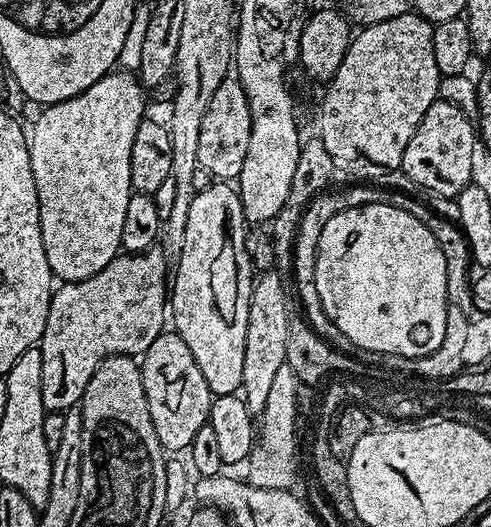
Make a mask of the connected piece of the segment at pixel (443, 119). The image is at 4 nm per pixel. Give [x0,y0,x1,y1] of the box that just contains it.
[400,99,475,198]

